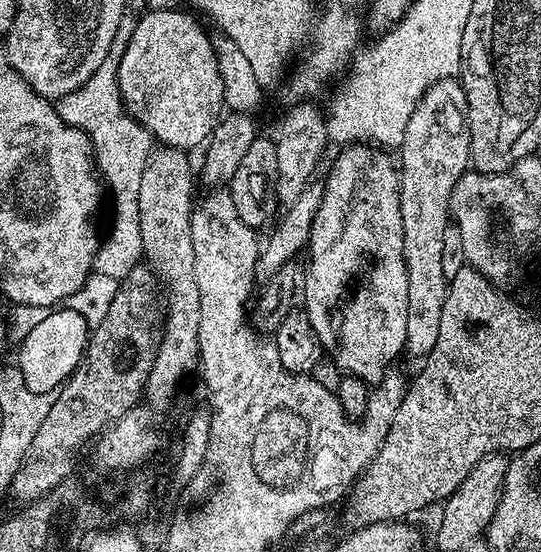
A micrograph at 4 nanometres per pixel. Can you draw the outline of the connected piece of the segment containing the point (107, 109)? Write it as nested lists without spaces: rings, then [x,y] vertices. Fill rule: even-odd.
[[[132,16],[122,17],[111,43],[111,51],[99,71],[95,71],[95,75],[91,75],[83,87],[71,91],[71,95],[56,98],[55,101],[57,114],[65,124],[82,129],[89,136],[100,180],[108,196],[109,193],[113,196],[113,226],[98,244],[97,258],[93,260],[94,270],[110,277],[113,283],[120,282],[122,277],[143,261],[143,231],[139,231],[139,183],[143,180],[143,171],[155,148],[153,134],[144,129],[129,112],[119,89],[117,64],[123,59],[123,51],[131,39],[134,24]]]

